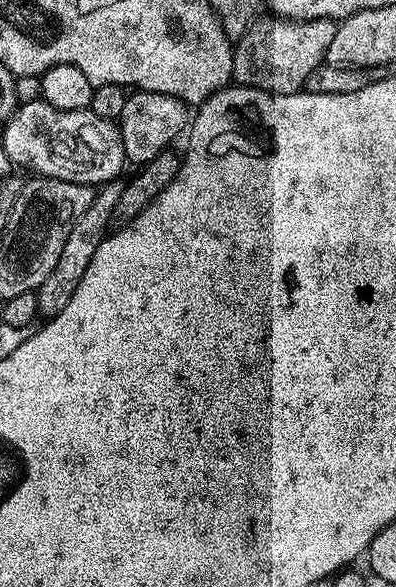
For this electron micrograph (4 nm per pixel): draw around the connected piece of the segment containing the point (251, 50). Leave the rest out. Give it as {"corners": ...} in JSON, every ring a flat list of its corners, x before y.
{"corners":[[270,18,271,20,256,19,249,26,247,33,234,45,233,80,236,85,245,88,256,88,262,92,269,92,273,96,284,96,294,92,302,92,307,87,309,74,317,70,327,59,327,51,333,43,333,34,337,34,338,23,334,20,317,18,316,20,285,20]]}

